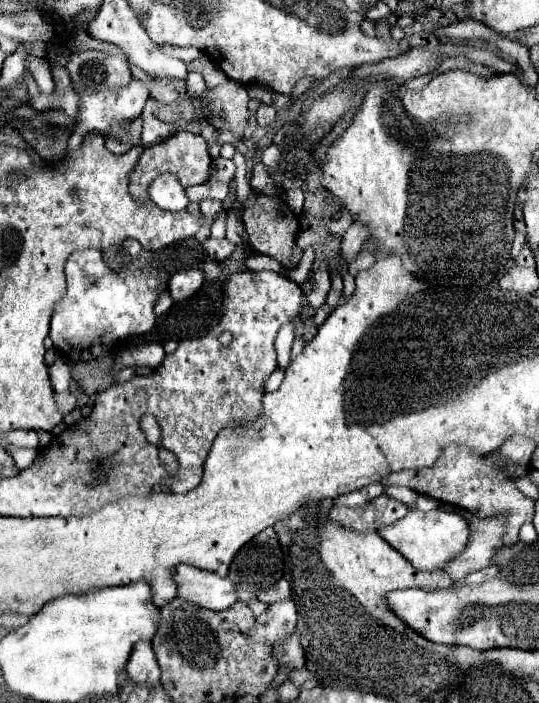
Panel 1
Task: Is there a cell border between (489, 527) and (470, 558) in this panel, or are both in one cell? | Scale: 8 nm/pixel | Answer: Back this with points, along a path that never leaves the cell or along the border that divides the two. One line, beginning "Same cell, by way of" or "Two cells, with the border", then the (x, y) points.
Same cell, by way of (485, 545)

